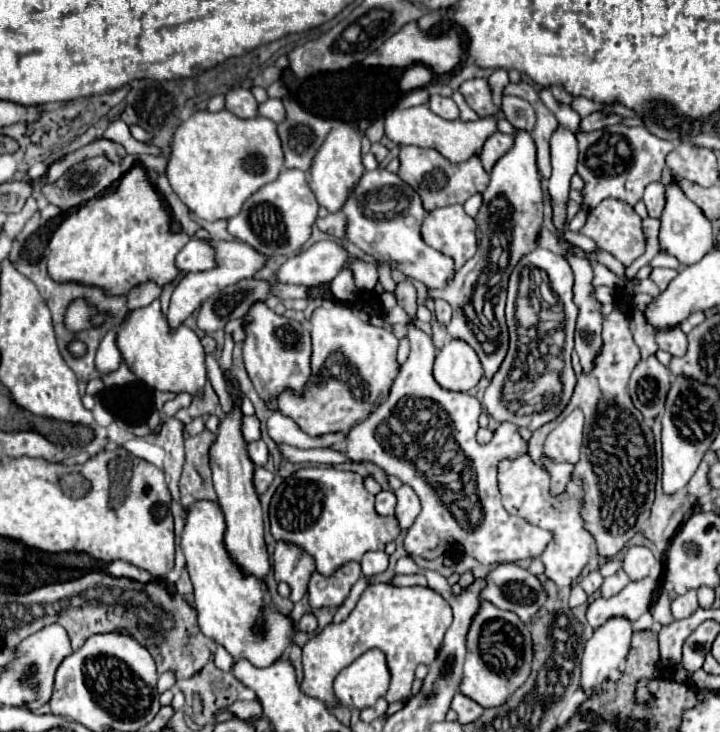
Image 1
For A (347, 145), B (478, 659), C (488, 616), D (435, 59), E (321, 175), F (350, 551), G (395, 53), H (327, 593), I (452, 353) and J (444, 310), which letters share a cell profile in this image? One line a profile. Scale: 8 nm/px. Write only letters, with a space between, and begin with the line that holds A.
A E
B C
D G
F
H
I
J

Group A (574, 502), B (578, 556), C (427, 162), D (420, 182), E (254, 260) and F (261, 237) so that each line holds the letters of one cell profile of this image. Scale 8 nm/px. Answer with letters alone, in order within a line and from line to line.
A B
C D
E
F

